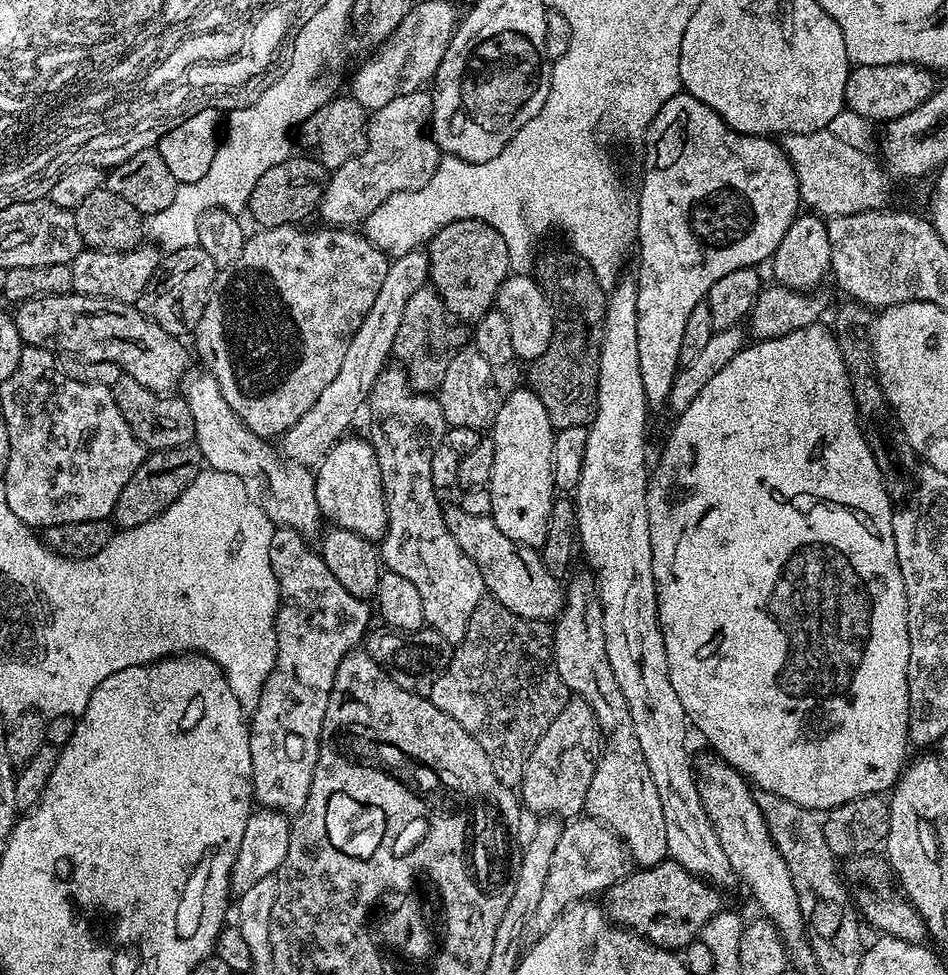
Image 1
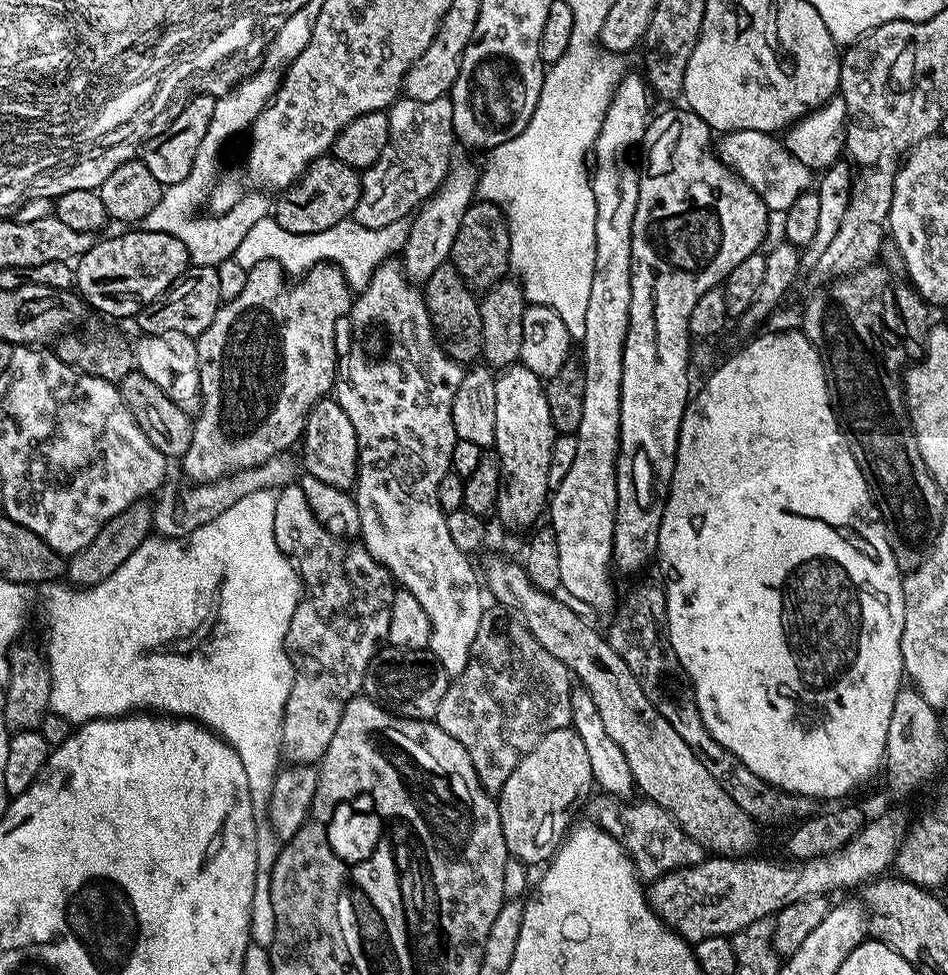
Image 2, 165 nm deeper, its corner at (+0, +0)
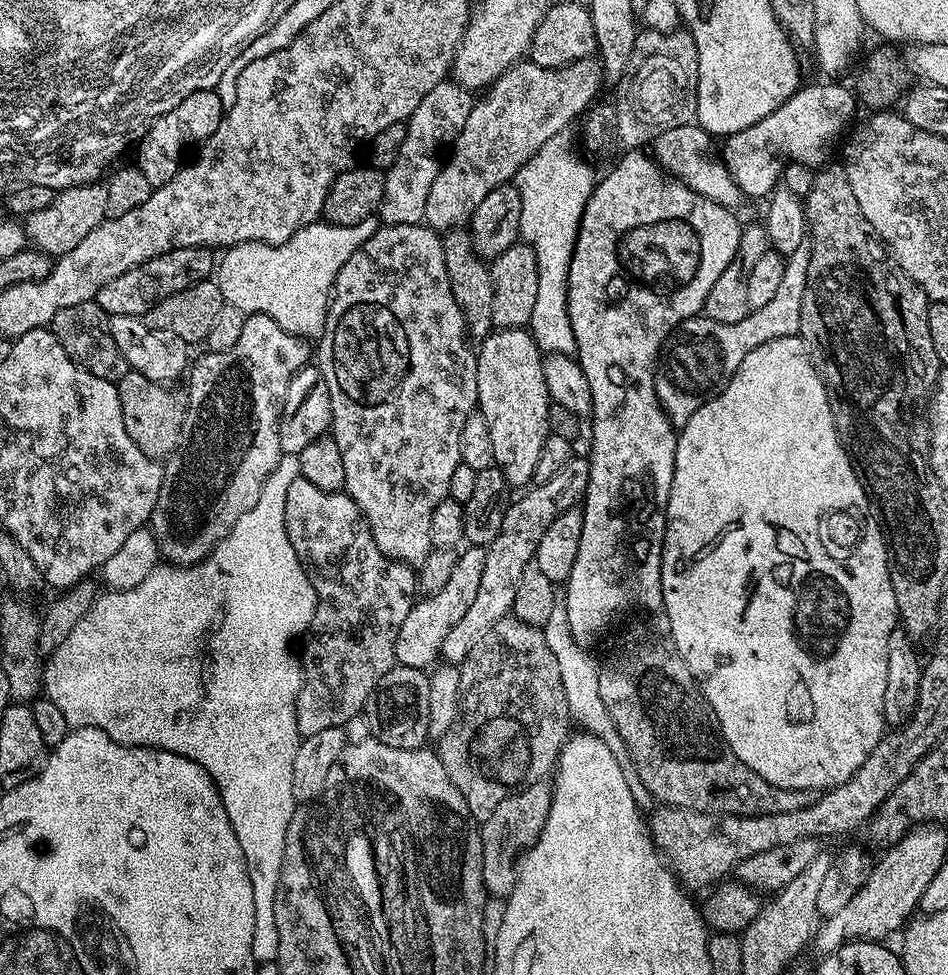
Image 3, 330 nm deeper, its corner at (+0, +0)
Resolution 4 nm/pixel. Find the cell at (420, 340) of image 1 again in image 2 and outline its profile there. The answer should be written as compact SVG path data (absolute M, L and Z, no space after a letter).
M451 262L438 266L438 270L434 270L434 274L430 274L430 278L423 281L422 291L428 313L432 315L432 327L436 329L444 351L464 366L479 361L482 350L482 314L477 293L469 288Z

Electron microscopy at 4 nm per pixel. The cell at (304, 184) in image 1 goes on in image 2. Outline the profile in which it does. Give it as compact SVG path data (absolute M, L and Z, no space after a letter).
M331 154L320 156L279 196L273 203L272 217L282 228L298 235L322 232L351 217L361 196L361 173Z

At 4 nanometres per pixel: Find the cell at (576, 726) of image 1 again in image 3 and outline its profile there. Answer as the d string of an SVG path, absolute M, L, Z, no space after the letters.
M547 783L529 784L507 796L480 825L484 891L492 898L506 898L514 890L518 861L535 844L546 826L552 805L552 788Z

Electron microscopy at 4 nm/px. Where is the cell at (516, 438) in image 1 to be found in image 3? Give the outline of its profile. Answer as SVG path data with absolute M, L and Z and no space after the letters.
M527 327L496 328L479 341L476 352L478 378L478 410L490 426L490 442L494 446L493 465L502 470L513 489L523 489L534 480L534 466L542 454L542 442L550 434L544 356Z

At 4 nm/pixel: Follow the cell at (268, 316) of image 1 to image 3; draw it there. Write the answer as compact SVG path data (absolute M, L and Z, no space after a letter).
M249 315L240 324L238 338L232 342L229 348L225 348L222 352L205 351L203 353L204 356L198 357L197 360L195 357L194 363L186 376L186 381L188 380L188 388L186 387L188 412L184 416L184 428L180 431L178 446L173 450L172 455L163 461L164 477L162 478L162 490L158 494L158 502L154 506L150 521L150 531L156 535L156 544L160 548L160 555L169 565L187 566L189 564L199 564L213 548L216 548L222 538L226 538L226 534L230 534L234 522L238 522L238 518L242 518L242 514L246 514L246 510L250 510L254 506L254 502L258 502L266 478L270 478L274 466L278 466L282 455L280 439L278 438L280 411L284 405L288 384L294 378L294 374L299 368L303 368L309 363L307 346L309 345L303 339L296 335L289 335L286 330L280 328L270 317Z

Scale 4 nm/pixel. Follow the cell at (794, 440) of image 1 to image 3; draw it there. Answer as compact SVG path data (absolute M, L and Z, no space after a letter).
M799 335L774 338L750 350L732 379L679 429L672 489L664 511L664 549L660 557L663 615L668 617L674 642L686 666L696 675L730 750L734 750L754 774L762 774L766 782L779 788L827 790L844 784L846 778L870 758L870 750L878 746L886 731L882 710L882 698L886 698L886 654L890 634L898 626L898 613L882 525L852 469L851 458L840 445L824 383Z

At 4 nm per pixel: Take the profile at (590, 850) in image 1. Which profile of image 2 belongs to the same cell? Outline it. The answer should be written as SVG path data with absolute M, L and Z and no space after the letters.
M607 794L593 795L586 804L587 819L599 824L620 842L632 863L636 865L641 881L654 881L676 868L689 868L691 864L699 864L705 859L706 849L694 838L686 835L682 826L678 826L676 819L666 810L662 810L662 806L645 799L641 799L640 804L628 803L632 802Z

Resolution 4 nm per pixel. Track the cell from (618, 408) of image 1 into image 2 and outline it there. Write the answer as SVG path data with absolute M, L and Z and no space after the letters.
M625 73L615 88L610 106L602 118L598 138L592 144L590 153L590 179L594 190L594 282L590 282L590 302L586 306L586 334L584 347L584 397L582 398L582 422L574 433L578 451L574 453L574 463L570 466L562 486L558 486L550 496L550 527L558 544L558 574L560 588L573 596L573 601L581 600L600 612L611 613L618 595L612 589L612 539L616 521L616 451L620 445L620 383L622 382L622 354L628 333L630 316L630 290L632 289L632 223L638 210L638 190L641 173L636 172L631 152L637 151L643 141L650 111L648 112L650 90L647 81L639 74Z

